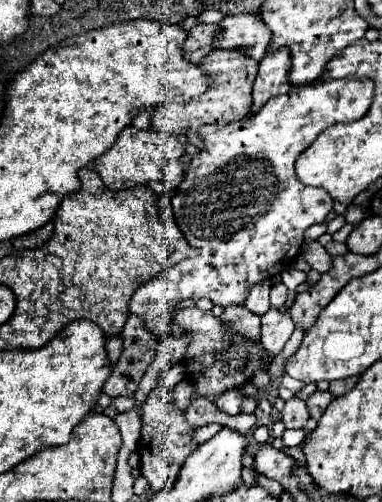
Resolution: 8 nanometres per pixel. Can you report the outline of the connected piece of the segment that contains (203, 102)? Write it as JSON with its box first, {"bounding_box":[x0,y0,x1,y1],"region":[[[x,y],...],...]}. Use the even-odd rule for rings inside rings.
{"bounding_box":[151,50,257,134],"region":[[[211,50],[203,60],[203,68],[213,74],[213,82],[209,90],[193,102],[187,104],[173,104],[171,108],[155,108],[151,114],[151,126],[163,134],[185,134],[191,130],[197,130],[203,124],[227,124],[245,118],[251,112],[253,98],[251,88],[257,74],[257,62],[253,58],[245,56],[243,50]],[[237,56],[237,58],[235,58]]]}

